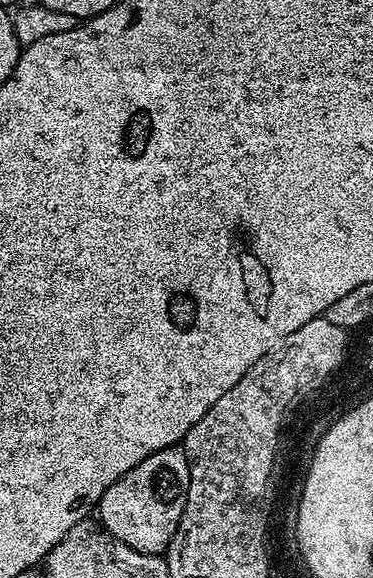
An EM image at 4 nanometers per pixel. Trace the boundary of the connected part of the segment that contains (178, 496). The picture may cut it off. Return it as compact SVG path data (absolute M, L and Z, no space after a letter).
M172 444L166 449L158 449L152 455L143 457L140 463L132 467L132 471L120 475L120 479L116 479L116 483L112 483L108 491L104 491L104 495L96 506L97 520L102 528L116 539L120 539L120 543L141 553L165 554L166 549L170 546L172 535L176 535L176 527L182 518L189 482L190 463L186 460L185 448Z

